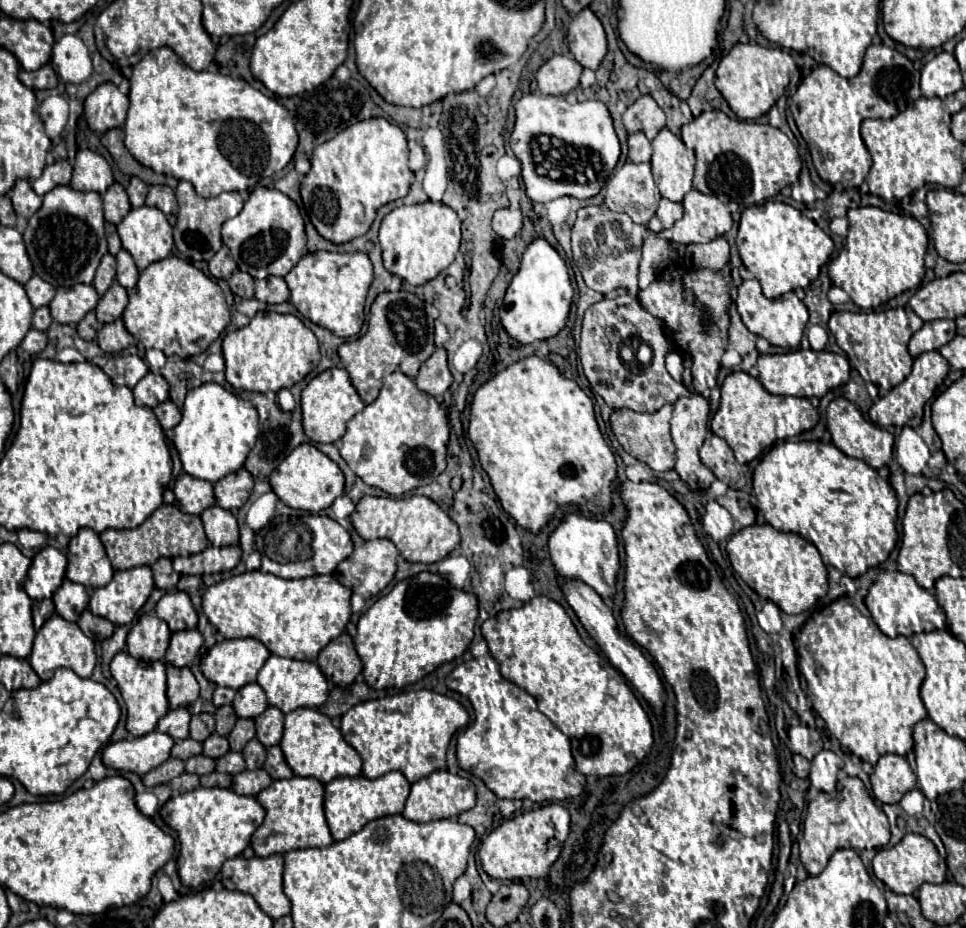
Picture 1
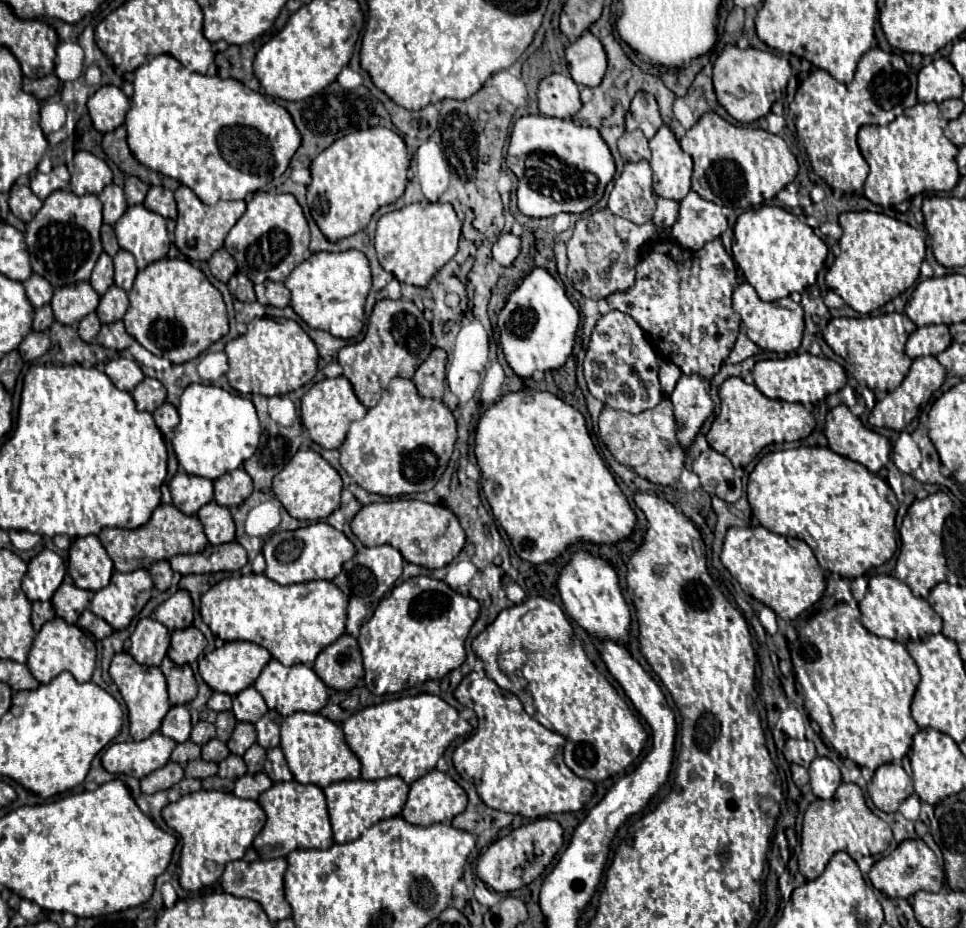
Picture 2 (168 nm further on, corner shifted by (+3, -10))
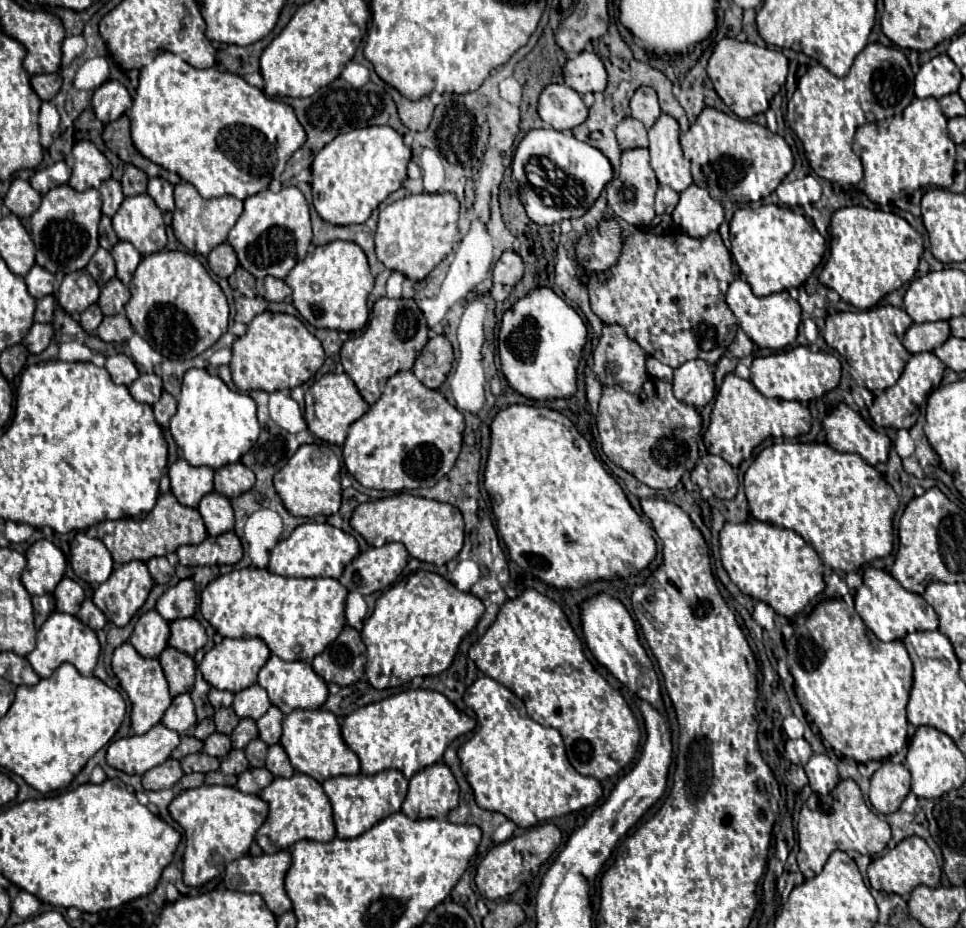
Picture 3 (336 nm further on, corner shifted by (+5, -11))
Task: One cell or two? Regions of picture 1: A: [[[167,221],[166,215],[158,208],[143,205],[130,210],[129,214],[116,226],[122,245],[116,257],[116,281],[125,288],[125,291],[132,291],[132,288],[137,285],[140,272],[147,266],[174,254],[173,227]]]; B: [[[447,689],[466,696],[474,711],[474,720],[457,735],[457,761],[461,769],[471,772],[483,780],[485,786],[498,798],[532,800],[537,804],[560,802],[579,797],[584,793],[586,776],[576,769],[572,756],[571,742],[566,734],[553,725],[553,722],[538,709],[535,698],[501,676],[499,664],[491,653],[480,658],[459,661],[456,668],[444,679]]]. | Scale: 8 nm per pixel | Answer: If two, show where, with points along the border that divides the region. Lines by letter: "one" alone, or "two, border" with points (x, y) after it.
A: two, border (122, 249), (130, 255), (139, 273)
B: one

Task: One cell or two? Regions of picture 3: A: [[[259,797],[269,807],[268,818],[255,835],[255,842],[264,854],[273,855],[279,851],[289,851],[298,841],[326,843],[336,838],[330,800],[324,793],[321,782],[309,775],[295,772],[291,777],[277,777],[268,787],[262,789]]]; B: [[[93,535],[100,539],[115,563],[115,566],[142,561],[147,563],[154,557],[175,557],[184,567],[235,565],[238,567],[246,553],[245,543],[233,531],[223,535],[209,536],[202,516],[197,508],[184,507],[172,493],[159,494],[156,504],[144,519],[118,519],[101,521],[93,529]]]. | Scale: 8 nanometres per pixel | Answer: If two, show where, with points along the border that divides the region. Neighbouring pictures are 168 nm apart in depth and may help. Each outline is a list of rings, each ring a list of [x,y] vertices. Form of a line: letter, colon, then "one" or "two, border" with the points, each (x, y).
A: one
B: two, border (208, 537), (197, 544), (183, 544), (174, 555)

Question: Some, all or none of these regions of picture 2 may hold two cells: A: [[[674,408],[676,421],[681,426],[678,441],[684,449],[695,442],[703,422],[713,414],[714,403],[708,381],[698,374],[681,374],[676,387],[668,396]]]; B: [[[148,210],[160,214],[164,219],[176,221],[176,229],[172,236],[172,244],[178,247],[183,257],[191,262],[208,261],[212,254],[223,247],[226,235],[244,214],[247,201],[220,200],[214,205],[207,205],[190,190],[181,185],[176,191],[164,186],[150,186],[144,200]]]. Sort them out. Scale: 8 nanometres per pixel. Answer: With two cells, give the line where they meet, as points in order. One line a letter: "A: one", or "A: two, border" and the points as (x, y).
A: one
B: two, border (173, 191), (176, 203), (175, 218)

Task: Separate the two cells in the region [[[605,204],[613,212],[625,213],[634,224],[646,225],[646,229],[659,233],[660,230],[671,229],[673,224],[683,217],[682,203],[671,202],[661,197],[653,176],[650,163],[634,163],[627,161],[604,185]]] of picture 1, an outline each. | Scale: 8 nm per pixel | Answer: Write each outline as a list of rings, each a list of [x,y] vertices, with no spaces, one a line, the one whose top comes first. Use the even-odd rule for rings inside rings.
[[[627,161],[625,165],[615,173],[604,185],[603,193],[605,204],[609,210],[613,212],[625,213],[634,224],[646,225],[659,207],[661,201],[661,193],[657,188],[653,176],[650,163],[634,163]]]
[[[661,197],[659,201],[659,207],[655,211],[655,216],[651,218],[649,224],[646,224],[646,229],[653,230],[653,232],[659,233],[660,230],[671,229],[673,224],[683,217],[682,203],[671,202],[666,198]]]

